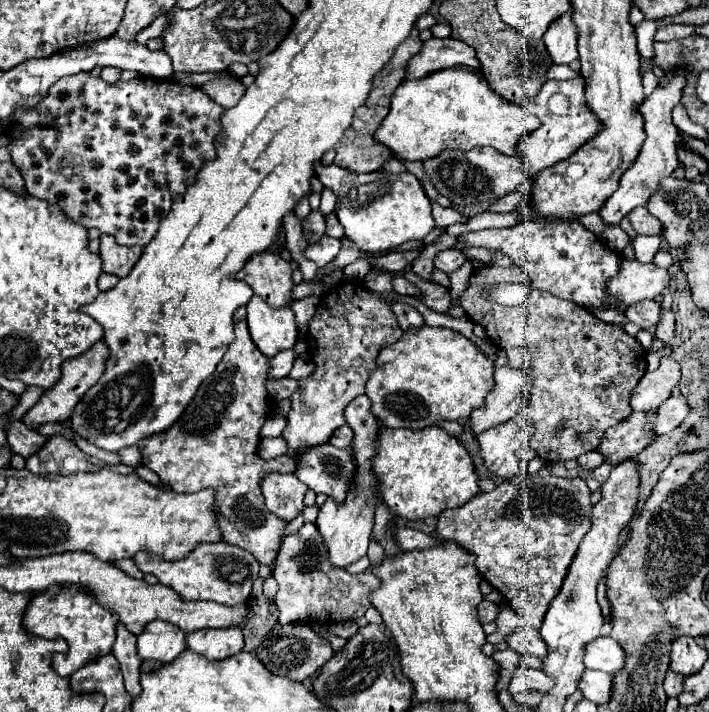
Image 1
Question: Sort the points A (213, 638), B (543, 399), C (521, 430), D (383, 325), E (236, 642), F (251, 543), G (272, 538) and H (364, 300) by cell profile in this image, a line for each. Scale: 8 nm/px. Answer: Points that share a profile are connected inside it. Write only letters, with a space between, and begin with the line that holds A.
A E
B
C
D H
F G

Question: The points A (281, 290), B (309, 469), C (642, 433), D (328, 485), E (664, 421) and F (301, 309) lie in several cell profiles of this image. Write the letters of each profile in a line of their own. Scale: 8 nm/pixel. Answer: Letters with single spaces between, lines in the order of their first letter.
A
B D
C
E
F

